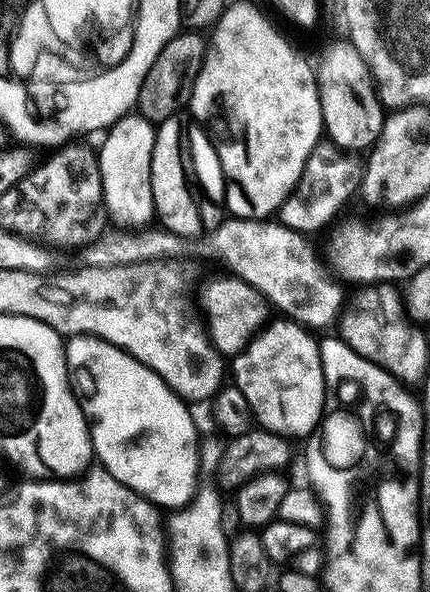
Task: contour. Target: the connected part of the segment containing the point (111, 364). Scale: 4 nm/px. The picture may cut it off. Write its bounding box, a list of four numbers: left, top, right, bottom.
[65,335,200,509]

